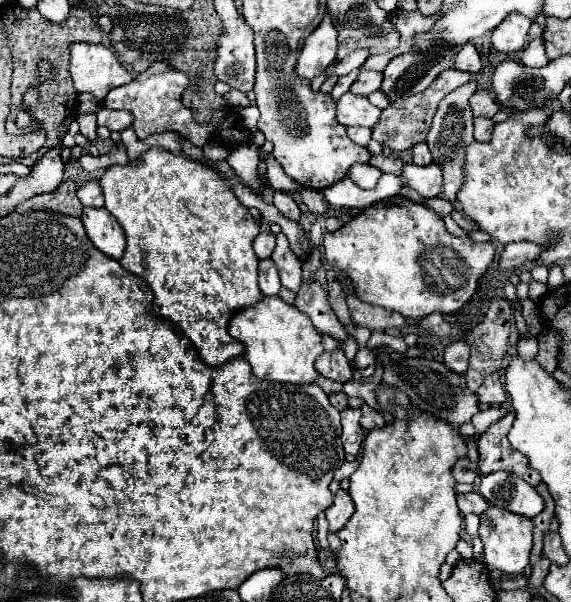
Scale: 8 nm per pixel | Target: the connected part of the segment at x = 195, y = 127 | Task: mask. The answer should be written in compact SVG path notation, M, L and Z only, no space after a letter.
M155 62L143 74L139 74L133 82L111 90L107 94L107 98L103 100L103 104L105 104L105 108L111 108L111 110L129 110L135 116L133 128L135 128L135 134L139 140L145 140L149 134L157 134L157 132L177 132L183 138L191 140L195 146L203 146L211 138L211 130L215 130L215 126L219 126L219 122L225 120L225 112L223 110L213 112L211 124L197 124L191 108L183 106L183 102L181 102L181 96L183 96L187 84L189 84L187 74L183 74L175 68L169 68L165 62Z

